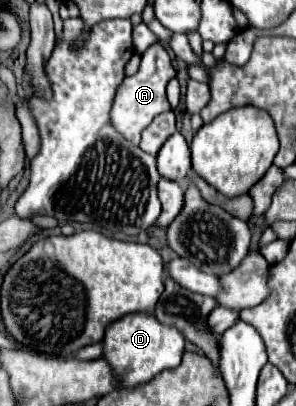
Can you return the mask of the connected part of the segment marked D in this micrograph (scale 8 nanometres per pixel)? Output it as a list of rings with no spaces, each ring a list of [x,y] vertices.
[[[134,313],[134,315],[124,315],[106,327],[102,347],[104,347],[102,359],[110,363],[114,377],[118,377],[114,385],[118,389],[120,387],[134,389],[136,385],[152,381],[158,373],[180,365],[184,353],[184,337],[182,333],[178,333],[178,329],[158,323],[154,315]]]

